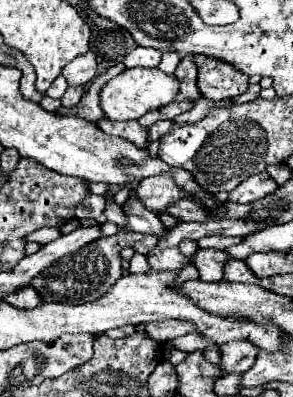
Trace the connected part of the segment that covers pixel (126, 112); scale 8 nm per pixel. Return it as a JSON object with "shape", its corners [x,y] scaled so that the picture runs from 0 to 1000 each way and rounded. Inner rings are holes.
{"shape":[[[427,171],[406,191],[379,196],[338,232],[345,277],[372,302],[468,302],[495,282],[570,267],[611,232],[611,202],[549,181],[543,171]]]}

